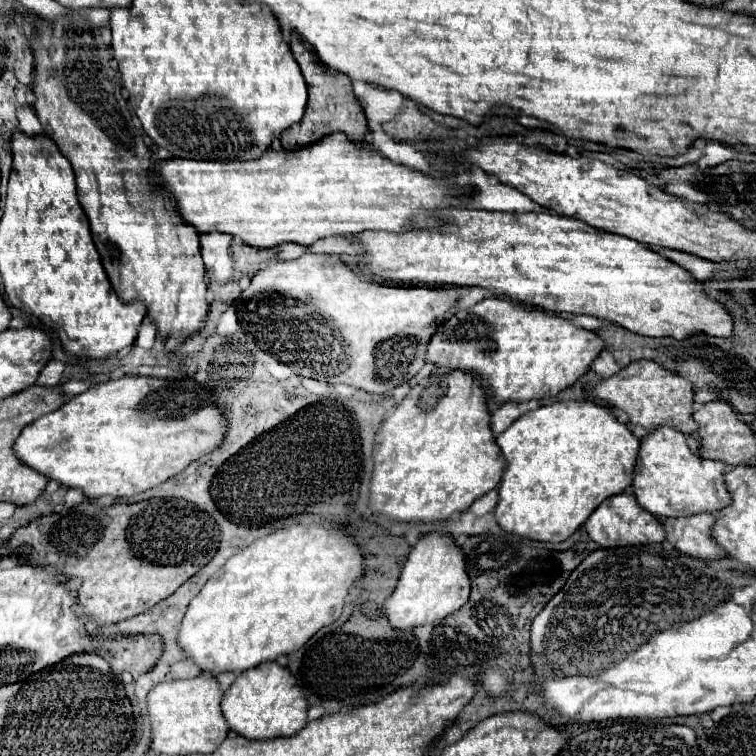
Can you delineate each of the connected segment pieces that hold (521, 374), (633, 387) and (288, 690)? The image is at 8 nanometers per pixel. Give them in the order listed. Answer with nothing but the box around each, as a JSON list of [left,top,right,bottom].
[[426,297,604,403],[594,361,698,435],[220,661,308,741]]

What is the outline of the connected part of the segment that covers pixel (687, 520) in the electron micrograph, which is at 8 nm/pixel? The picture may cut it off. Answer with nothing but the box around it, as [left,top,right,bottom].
[662,513,724,559]

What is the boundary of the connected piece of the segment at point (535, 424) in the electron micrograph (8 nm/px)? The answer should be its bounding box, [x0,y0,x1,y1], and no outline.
[494,401,640,543]

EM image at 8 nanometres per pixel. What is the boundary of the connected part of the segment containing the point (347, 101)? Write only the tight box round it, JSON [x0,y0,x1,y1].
[280,33,368,151]

